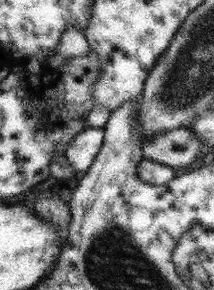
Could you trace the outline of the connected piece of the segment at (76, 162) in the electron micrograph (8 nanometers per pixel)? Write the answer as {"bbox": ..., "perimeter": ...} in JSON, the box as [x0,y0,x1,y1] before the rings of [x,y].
{"bbox":[63,128,103,173],"perimeter":[[[86,128],[74,135],[64,148],[63,157],[74,173],[87,171],[98,154],[103,140],[103,129]]]}

